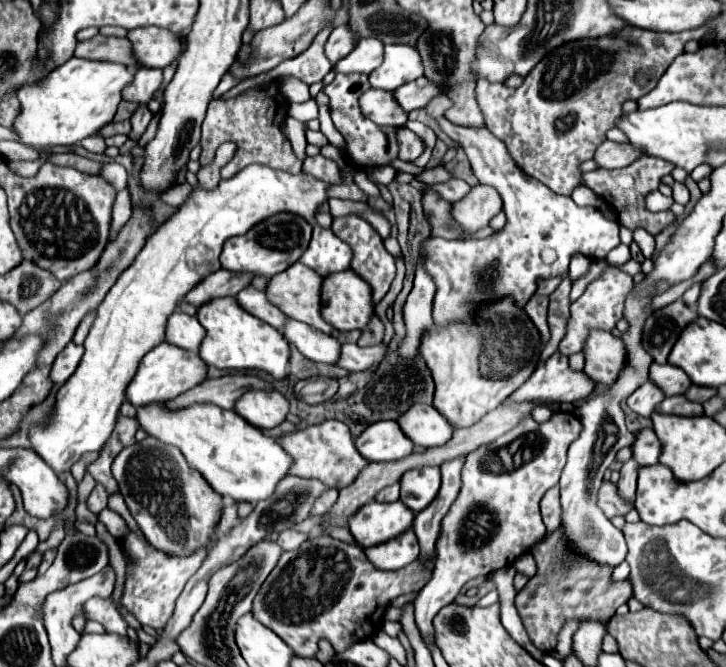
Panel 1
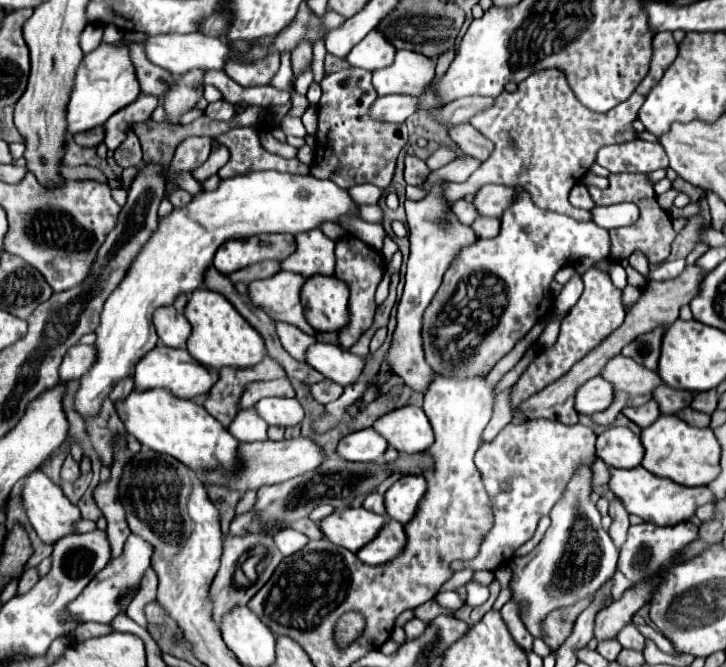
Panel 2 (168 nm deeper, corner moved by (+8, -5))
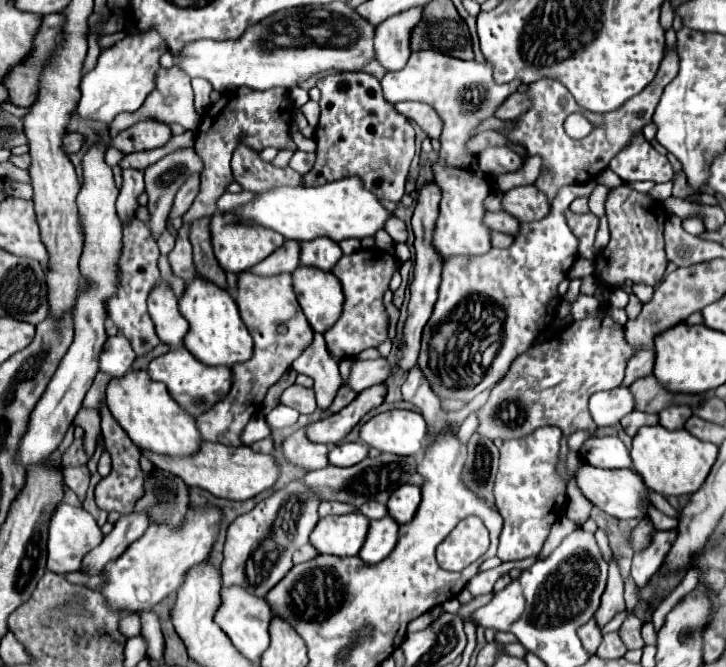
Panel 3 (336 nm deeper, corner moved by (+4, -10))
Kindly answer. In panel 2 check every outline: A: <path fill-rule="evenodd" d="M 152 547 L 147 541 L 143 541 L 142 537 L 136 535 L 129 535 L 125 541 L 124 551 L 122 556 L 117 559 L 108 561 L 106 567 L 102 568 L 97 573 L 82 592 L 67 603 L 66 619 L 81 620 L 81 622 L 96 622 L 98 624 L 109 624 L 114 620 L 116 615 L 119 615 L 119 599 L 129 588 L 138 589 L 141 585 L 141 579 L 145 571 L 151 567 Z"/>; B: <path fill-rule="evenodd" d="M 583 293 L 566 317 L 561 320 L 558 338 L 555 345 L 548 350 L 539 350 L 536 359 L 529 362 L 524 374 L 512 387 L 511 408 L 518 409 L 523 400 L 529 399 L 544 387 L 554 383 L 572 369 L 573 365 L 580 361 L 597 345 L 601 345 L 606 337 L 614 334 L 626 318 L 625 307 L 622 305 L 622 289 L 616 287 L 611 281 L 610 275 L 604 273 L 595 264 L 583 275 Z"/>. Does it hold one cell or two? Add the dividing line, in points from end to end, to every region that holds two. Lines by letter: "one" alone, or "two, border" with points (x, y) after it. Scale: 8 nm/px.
A: one
B: one

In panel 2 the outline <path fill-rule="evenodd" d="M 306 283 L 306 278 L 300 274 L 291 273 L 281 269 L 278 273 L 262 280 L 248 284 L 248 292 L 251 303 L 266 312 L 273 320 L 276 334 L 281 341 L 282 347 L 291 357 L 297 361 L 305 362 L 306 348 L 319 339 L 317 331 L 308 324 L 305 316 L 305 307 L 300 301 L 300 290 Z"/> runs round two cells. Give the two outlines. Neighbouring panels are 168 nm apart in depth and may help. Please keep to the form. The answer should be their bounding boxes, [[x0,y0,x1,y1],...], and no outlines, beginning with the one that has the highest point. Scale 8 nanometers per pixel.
[[248,269,317,336],[273,320,319,362]]

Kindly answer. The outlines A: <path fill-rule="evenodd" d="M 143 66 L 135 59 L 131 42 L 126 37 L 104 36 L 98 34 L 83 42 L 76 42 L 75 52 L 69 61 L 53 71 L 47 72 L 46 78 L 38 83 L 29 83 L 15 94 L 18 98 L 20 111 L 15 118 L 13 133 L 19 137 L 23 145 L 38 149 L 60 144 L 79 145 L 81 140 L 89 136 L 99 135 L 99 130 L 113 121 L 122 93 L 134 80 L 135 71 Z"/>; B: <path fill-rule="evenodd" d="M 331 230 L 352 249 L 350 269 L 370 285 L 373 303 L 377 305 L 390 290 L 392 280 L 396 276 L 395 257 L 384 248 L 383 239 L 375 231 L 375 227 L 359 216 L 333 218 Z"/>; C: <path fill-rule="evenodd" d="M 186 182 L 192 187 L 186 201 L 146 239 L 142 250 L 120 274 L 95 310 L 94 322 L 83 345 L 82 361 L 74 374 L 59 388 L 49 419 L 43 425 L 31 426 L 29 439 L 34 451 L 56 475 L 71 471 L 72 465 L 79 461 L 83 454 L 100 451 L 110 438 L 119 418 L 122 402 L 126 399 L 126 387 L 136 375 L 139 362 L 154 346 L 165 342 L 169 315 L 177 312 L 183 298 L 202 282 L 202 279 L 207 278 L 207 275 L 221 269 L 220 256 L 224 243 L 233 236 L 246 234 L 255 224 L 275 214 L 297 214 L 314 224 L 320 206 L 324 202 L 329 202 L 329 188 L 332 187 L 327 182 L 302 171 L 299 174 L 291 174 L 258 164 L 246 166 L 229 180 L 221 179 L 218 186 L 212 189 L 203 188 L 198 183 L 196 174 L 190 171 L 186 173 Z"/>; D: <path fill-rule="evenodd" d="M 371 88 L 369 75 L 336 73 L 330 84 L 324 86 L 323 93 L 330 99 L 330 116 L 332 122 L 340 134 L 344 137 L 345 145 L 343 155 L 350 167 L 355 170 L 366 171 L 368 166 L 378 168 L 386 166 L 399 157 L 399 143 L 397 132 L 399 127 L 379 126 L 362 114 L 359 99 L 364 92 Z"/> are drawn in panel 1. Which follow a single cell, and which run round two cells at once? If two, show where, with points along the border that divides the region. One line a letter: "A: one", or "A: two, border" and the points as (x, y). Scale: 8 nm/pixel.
A: two, border (72, 55), (94, 60), (121, 62), (134, 71)
B: one
C: one
D: one

